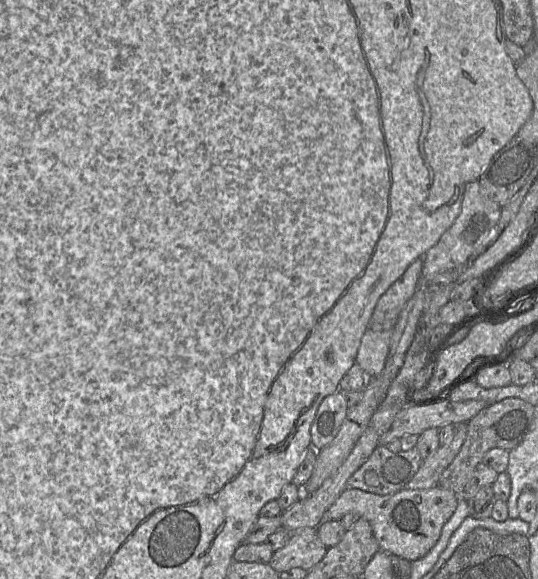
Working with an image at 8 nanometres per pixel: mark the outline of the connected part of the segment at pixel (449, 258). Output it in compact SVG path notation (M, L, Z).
M478 180L467 183L459 215L438 242L423 256L421 277L430 282L438 273L463 265L487 244L497 226L500 214L501 206L481 193Z

